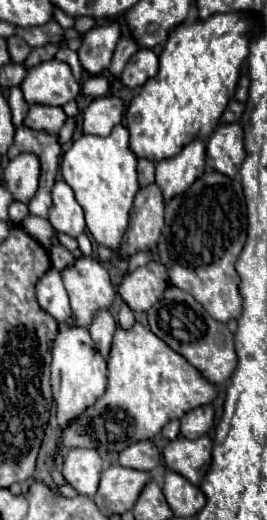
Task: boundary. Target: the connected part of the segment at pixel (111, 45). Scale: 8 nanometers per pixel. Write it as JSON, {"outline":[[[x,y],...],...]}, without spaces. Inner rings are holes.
{"outline":[[[117,22],[89,30],[83,36],[83,44],[79,48],[79,60],[81,60],[83,68],[93,76],[97,76],[105,68],[109,68],[117,42],[119,42],[119,24]]]}

